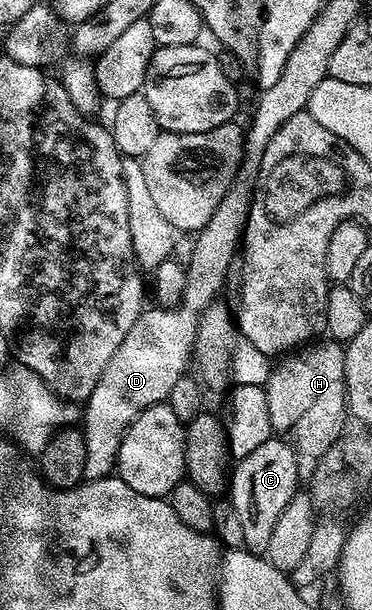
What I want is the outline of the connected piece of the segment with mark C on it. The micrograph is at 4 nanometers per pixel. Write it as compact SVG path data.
M286 438L267 439L265 445L253 449L249 457L238 460L229 475L229 502L237 509L237 517L241 520L243 547L257 556L262 556L269 549L269 541L281 513L285 512L301 487L294 446L283 439Z

